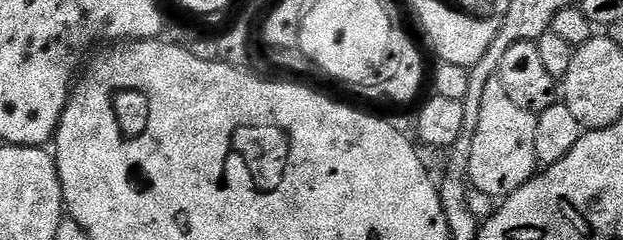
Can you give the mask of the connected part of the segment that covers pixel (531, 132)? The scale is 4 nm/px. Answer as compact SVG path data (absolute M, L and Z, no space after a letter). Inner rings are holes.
M500 75L491 78L483 89L483 102L479 102L479 126L475 126L475 138L471 142L468 183L476 191L494 198L504 198L519 190L539 168L535 154L536 129L537 116L515 106Z

